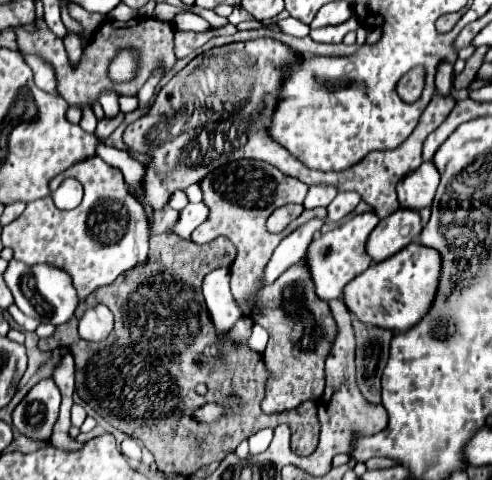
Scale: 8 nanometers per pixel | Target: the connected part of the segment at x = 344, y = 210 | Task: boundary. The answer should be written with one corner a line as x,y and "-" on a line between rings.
339,192
335,196
335,200
327,206
327,212
329,212
329,220
331,222
339,222
341,218
345,218
347,214
351,214
357,204
361,202
361,196
357,192

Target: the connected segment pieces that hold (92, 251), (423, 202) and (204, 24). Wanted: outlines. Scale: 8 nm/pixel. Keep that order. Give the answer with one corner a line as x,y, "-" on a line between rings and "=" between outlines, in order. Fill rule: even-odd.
99,156
87,158
71,166
71,170
55,176
49,182
49,190
55,192
67,176
77,178
85,190
83,202
77,208
59,210
53,204
51,194
29,202
19,218
3,226
1,240
3,246
13,250
15,260
63,268
73,278
79,302
83,302
95,288
103,286
105,282
113,282
117,276
147,258
151,224
145,208
131,198
123,174
117,168
107,166
=
423,162
419,168
409,172
397,186
397,196
403,208
421,210
431,206
435,190
439,186
439,172
433,162
=
179,12
173,18
177,30
191,30
191,32
209,32
209,22
193,12

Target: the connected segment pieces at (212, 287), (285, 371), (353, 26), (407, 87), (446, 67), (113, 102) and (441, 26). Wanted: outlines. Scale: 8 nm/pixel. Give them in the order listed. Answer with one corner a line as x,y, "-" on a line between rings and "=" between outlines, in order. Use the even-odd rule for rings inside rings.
217,268
205,276
203,296
205,296
207,310
213,318
213,324
219,330
219,334
229,332
233,328
233,324
243,316
241,304
235,302
235,298
231,296
227,270
=
301,258
271,286
263,288
259,294
259,304
263,314
261,318
257,316
255,322
259,322
269,332
265,360
271,372
265,400
261,402
263,412
279,414
299,406
303,400
319,400
325,388
323,364
335,342
337,326
329,304
315,294
307,258
=
353,14
349,20
341,22
341,24
335,24
335,26
323,26
323,28
315,28
309,32
309,36
315,40
315,42
341,42
343,36
351,30
357,30
359,28
359,18
357,14
=
411,70
407,72
399,82
397,82
397,94
399,98
403,98
403,102
415,102
421,96
423,90
423,80
425,80
425,72
419,70
=
441,62
439,68
437,68
437,76
435,76
435,84
437,84
439,92
449,94
451,78
453,78
453,66
449,62
=
105,92
105,94
101,94
99,102
101,102
103,112
105,112
107,118
113,118
120,112
118,94
115,94
115,92
=
459,10
459,12
453,12
453,14
443,14
443,16
437,20
437,30
439,30
439,32
449,32
449,30
457,24
457,20
463,16
463,12
465,12
465,10

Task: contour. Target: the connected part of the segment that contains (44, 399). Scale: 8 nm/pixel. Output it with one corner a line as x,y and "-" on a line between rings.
43,378
27,392
27,396
13,410
13,426
25,436
37,442
45,442
49,440
51,428
57,420
59,404
59,388
51,378

